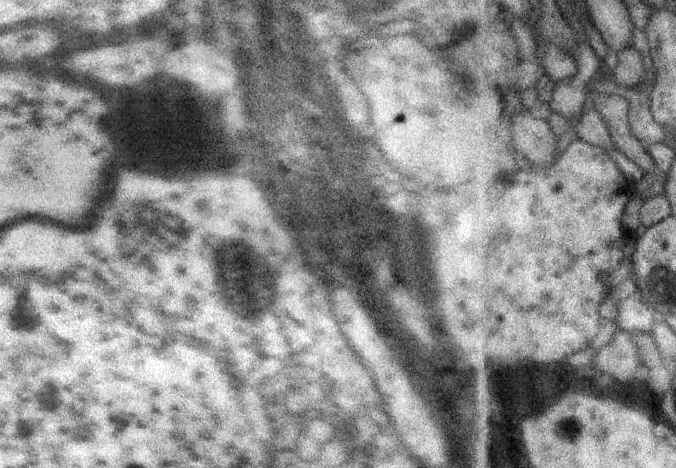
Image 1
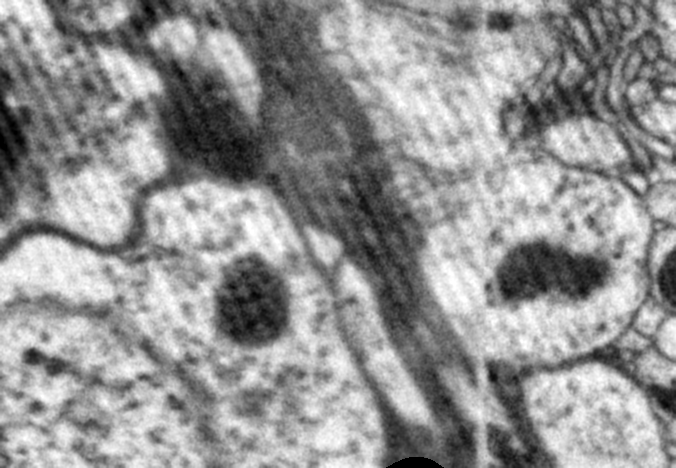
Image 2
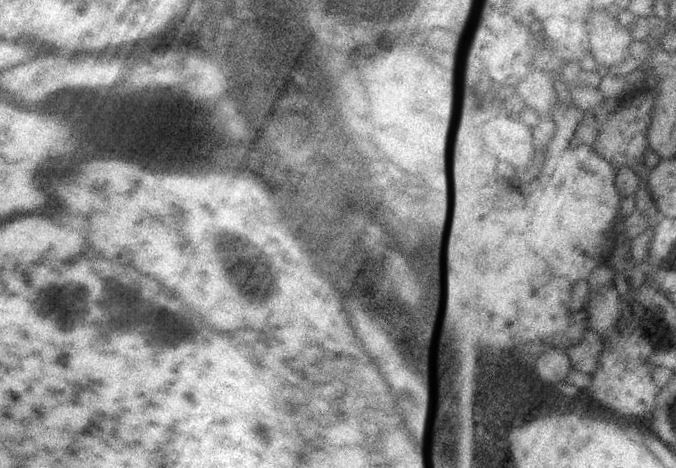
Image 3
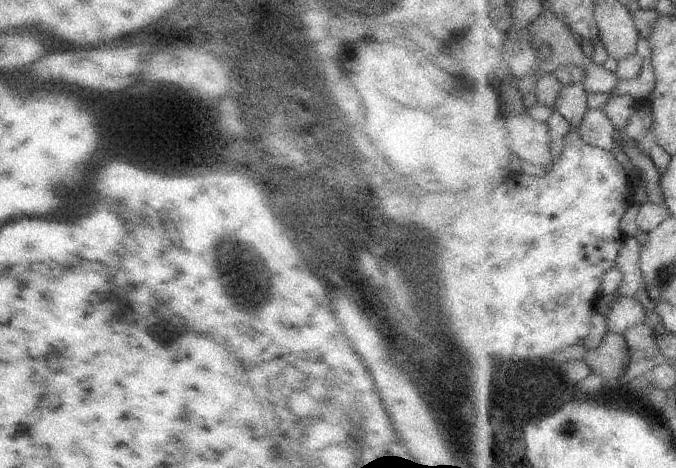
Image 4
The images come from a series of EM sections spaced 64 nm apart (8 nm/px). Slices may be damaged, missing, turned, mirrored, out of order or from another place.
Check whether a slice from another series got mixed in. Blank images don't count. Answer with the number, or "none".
none

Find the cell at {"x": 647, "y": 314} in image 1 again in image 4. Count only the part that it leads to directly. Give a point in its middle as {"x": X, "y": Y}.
{"x": 624, "y": 312}

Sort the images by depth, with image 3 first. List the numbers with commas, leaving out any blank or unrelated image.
3, 4, 1, 2

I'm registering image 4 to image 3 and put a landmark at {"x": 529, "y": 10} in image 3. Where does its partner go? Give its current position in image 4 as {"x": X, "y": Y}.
{"x": 547, "y": 12}

